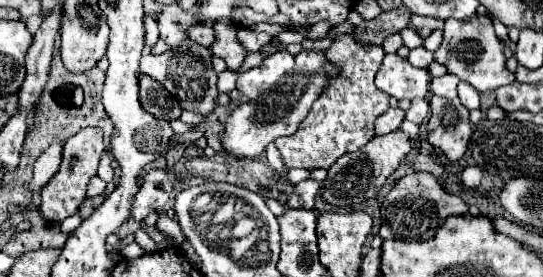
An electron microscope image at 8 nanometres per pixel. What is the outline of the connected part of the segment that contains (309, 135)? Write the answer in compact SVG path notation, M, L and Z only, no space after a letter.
M341 34L333 40L333 46L325 50L325 54L341 68L341 74L333 78L323 96L315 100L307 118L301 122L301 128L287 138L275 140L287 168L331 168L339 156L357 152L365 146L375 136L373 124L377 116L389 110L389 96L379 92L373 82L385 56L381 46L363 46L355 42L353 34Z

